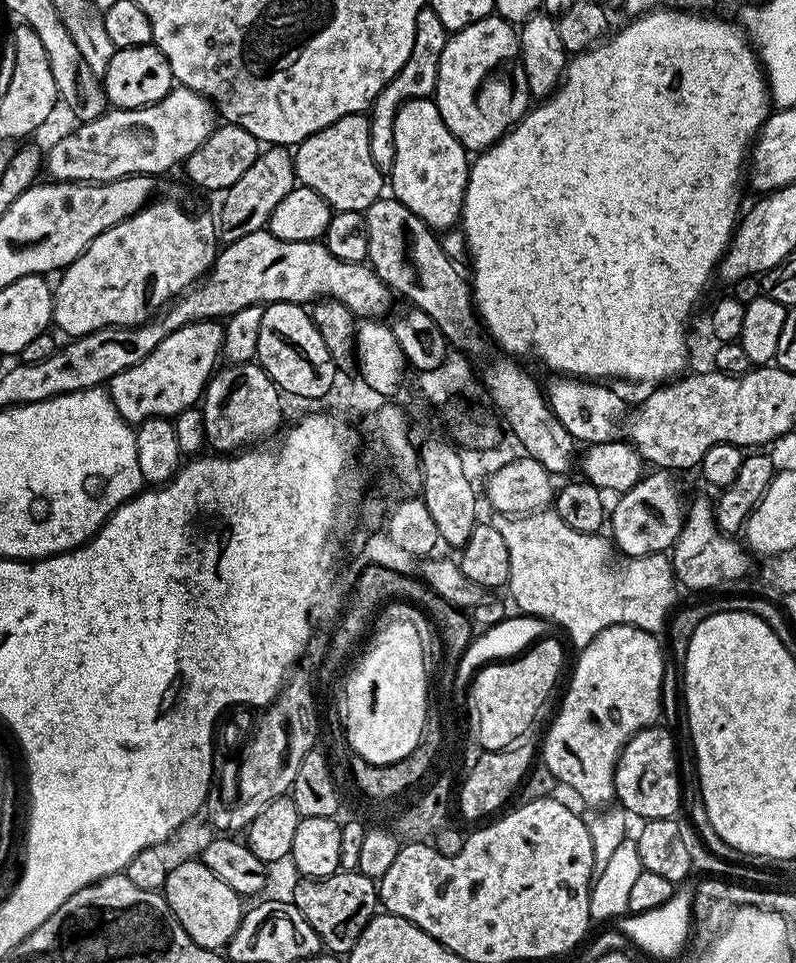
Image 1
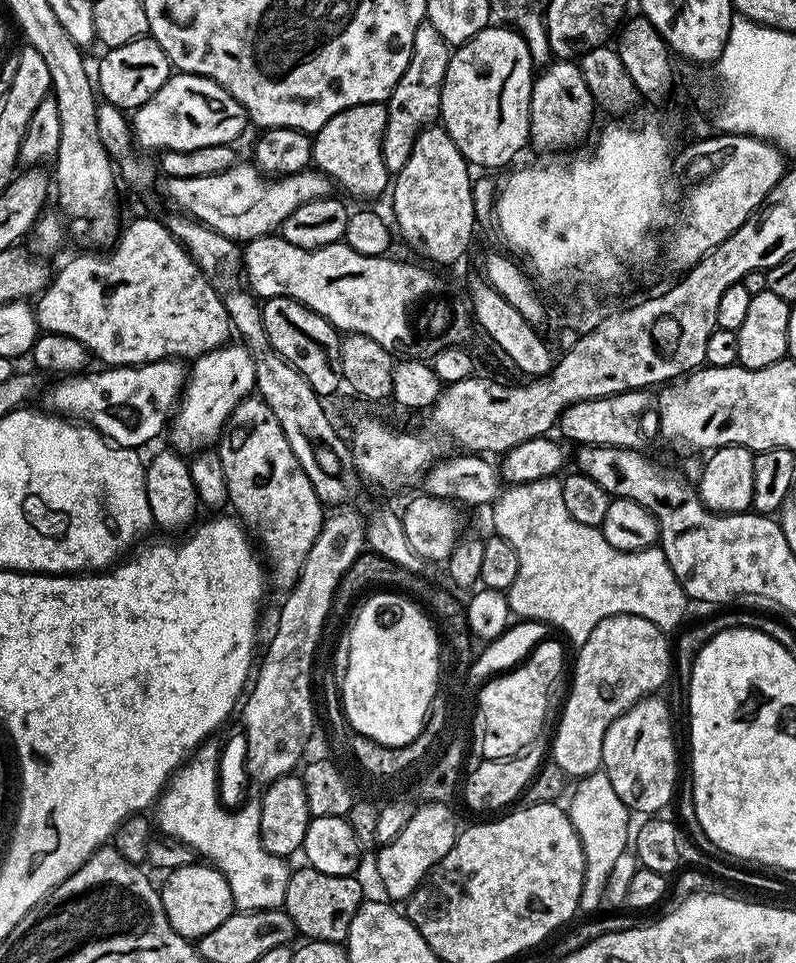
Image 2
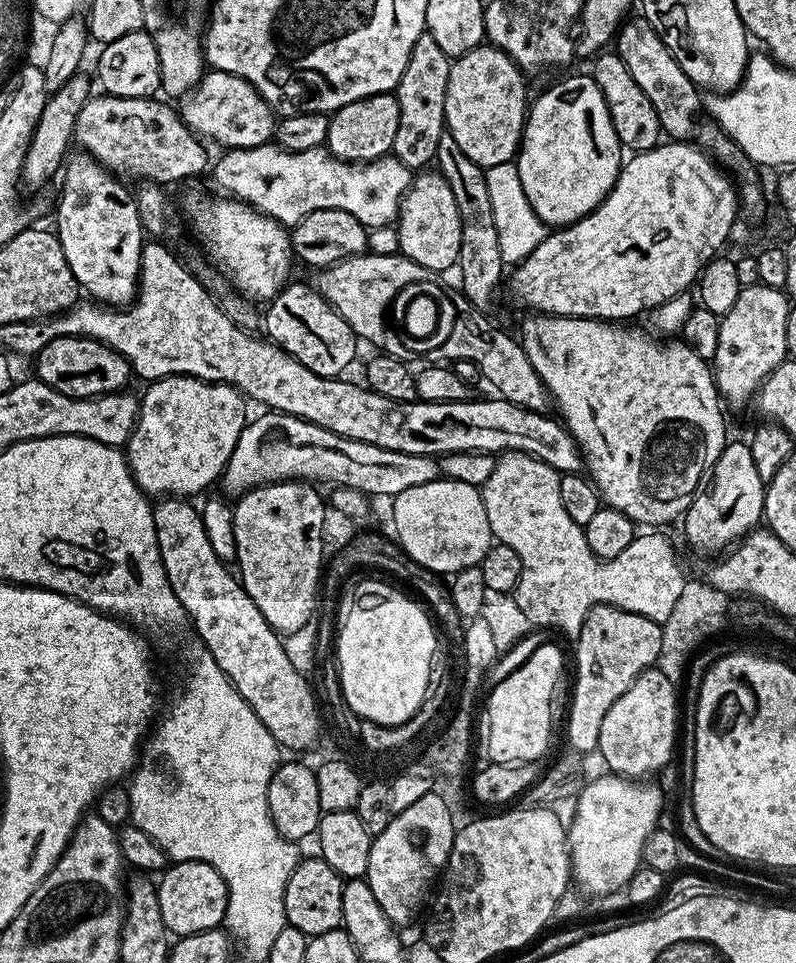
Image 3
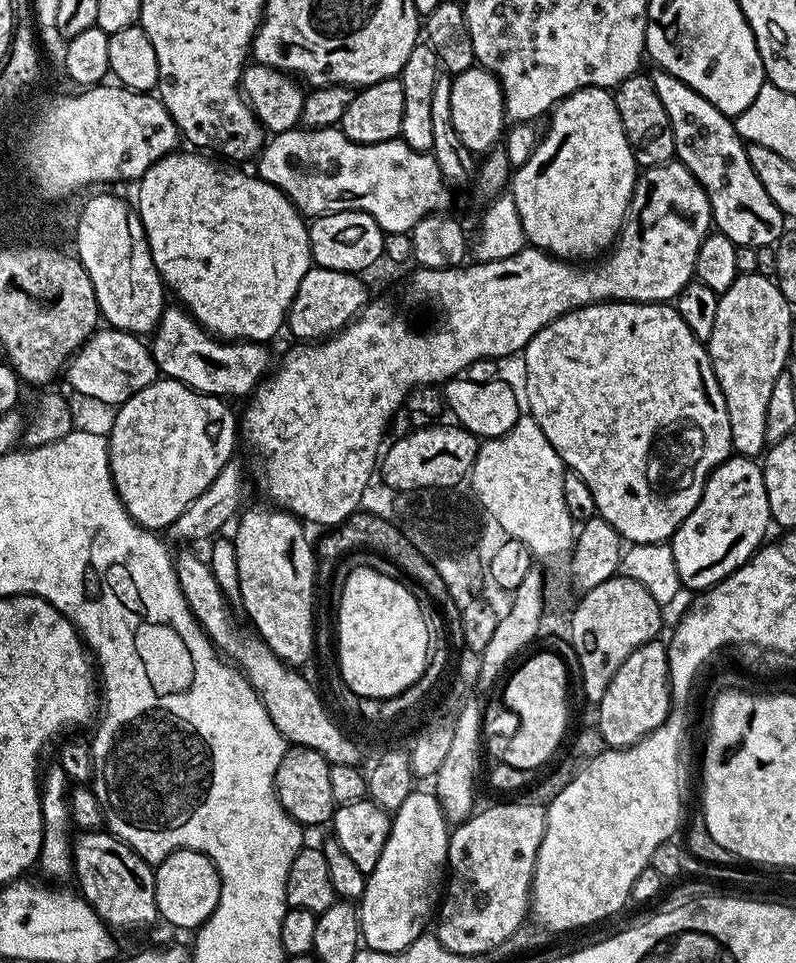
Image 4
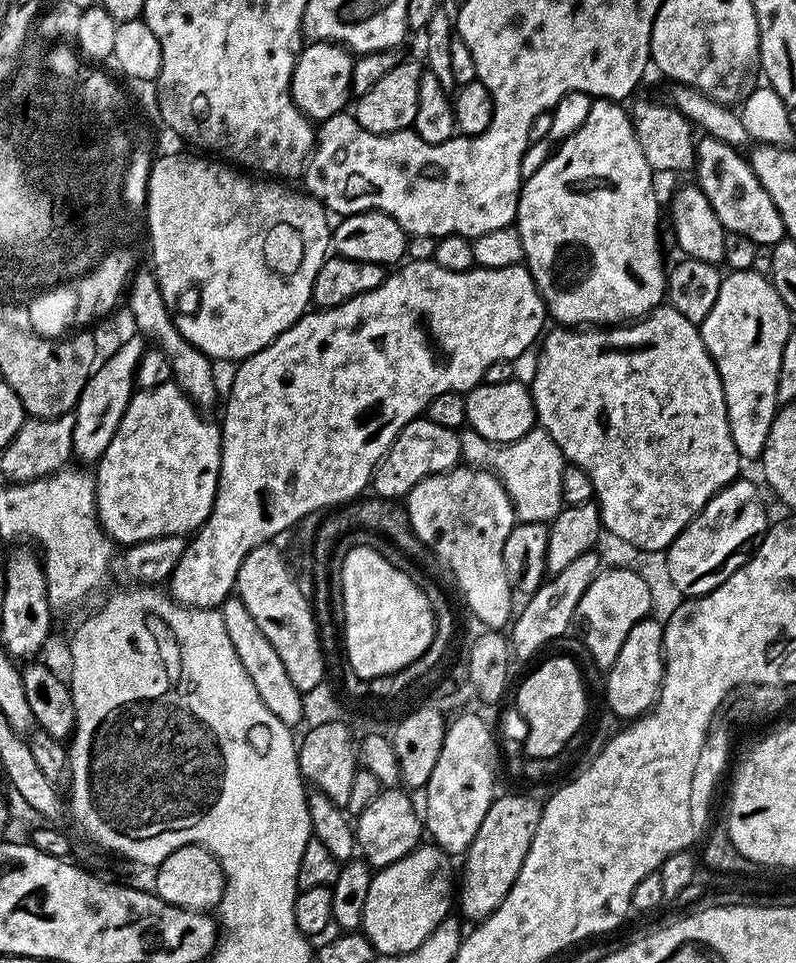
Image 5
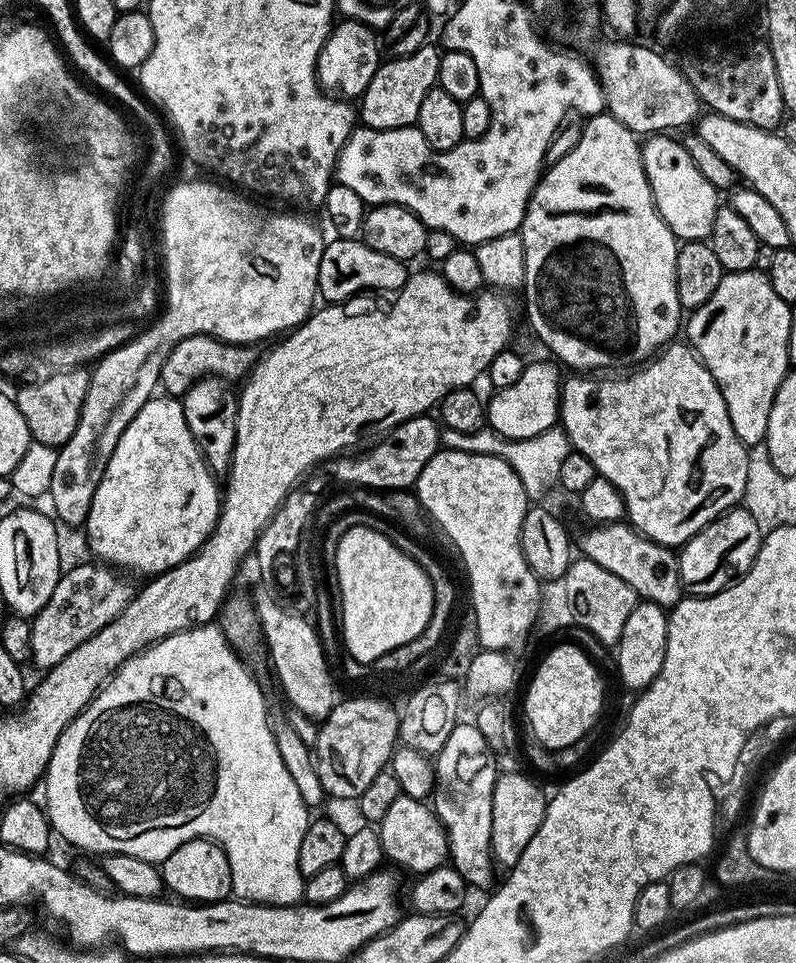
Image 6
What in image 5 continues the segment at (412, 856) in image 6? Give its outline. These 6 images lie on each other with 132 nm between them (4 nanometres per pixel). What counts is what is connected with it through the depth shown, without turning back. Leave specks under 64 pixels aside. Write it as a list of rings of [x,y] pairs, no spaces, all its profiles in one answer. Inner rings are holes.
[[[403,787],[384,788],[362,810],[362,814],[355,817],[354,831],[356,833],[356,847],[359,855],[367,860],[369,868],[379,870],[390,866],[391,863],[398,862],[399,859],[406,858],[411,851],[422,844],[425,835],[425,823],[418,808],[412,805],[409,793]]]

